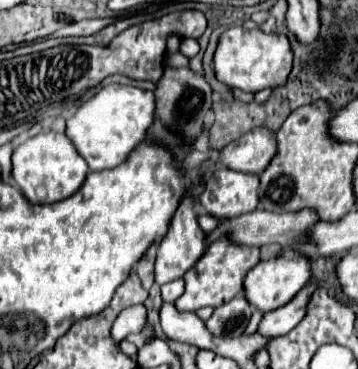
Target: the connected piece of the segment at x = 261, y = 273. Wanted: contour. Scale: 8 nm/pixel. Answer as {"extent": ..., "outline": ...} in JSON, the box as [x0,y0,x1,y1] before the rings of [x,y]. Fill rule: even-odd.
{"extent":[244,252,312,312],"outline":[[[284,252],[284,256],[274,256],[266,262],[258,262],[244,280],[244,292],[248,302],[262,312],[270,312],[288,304],[312,278],[310,264],[312,260],[308,256],[296,256],[296,252]]]}

